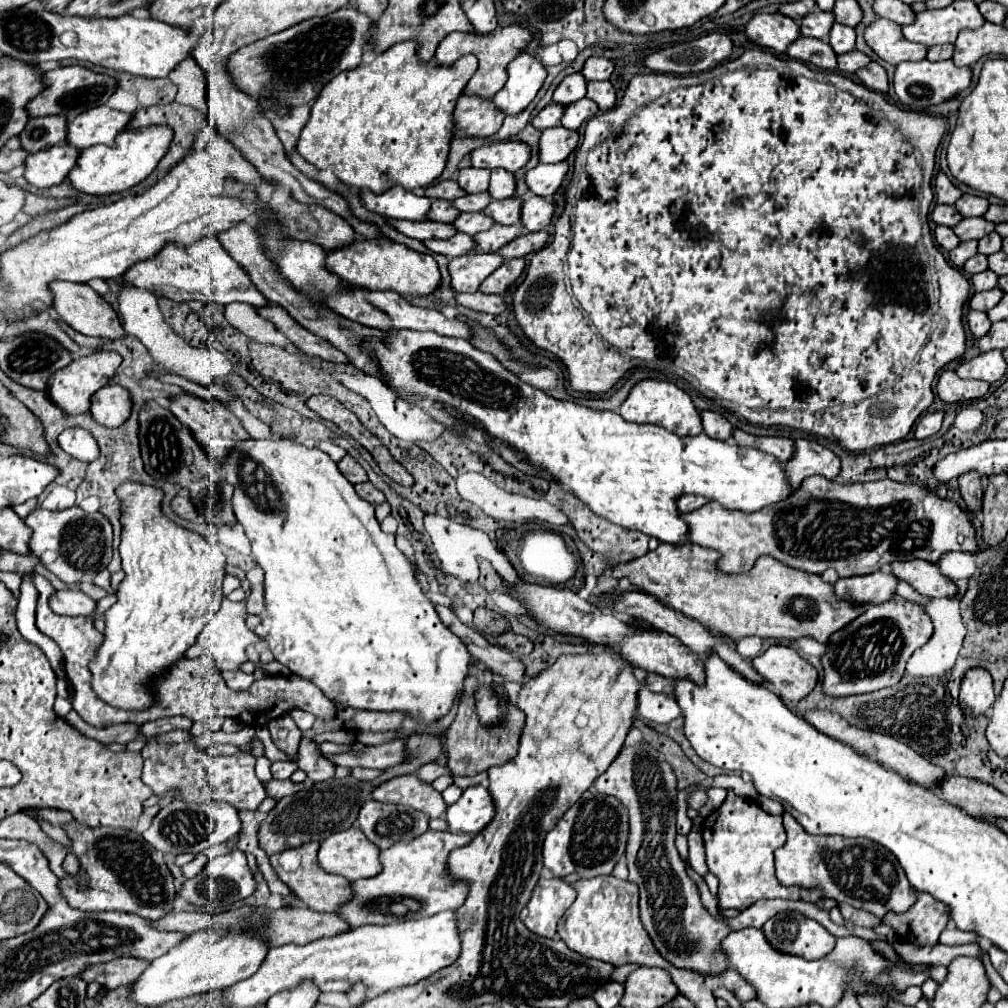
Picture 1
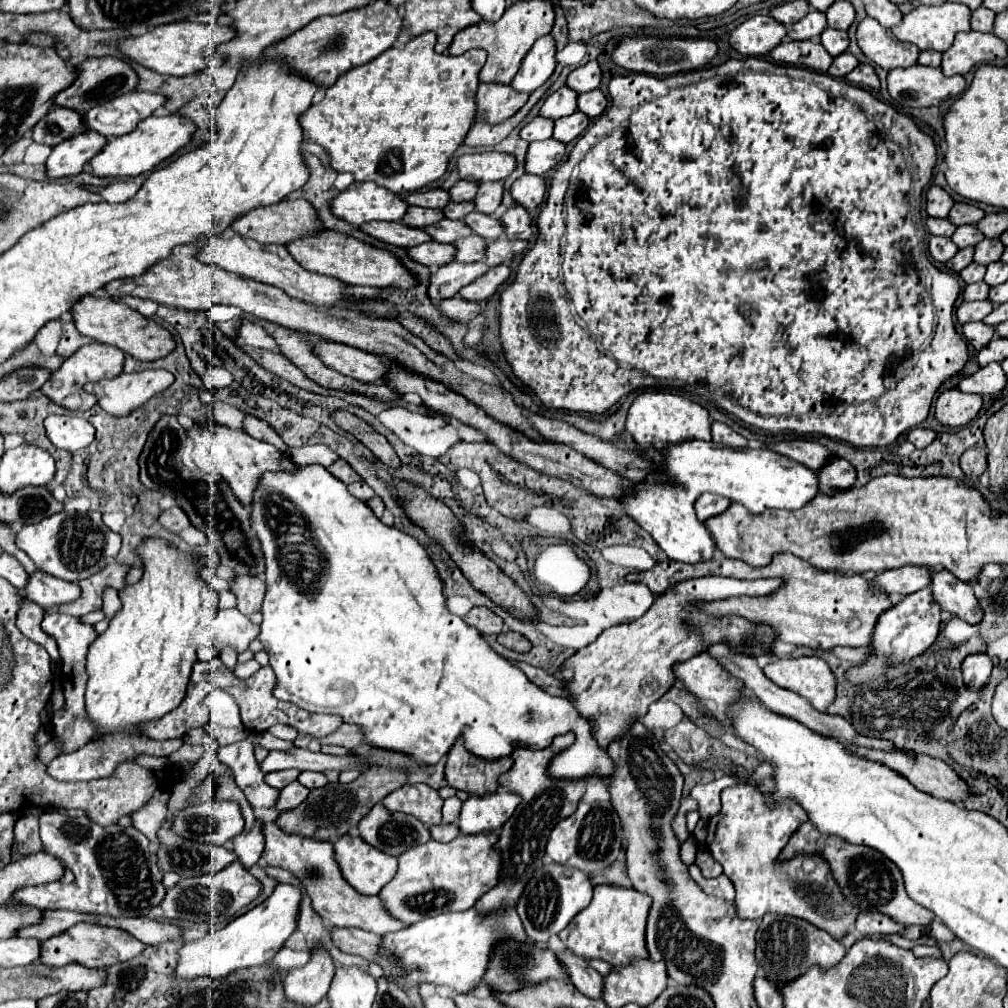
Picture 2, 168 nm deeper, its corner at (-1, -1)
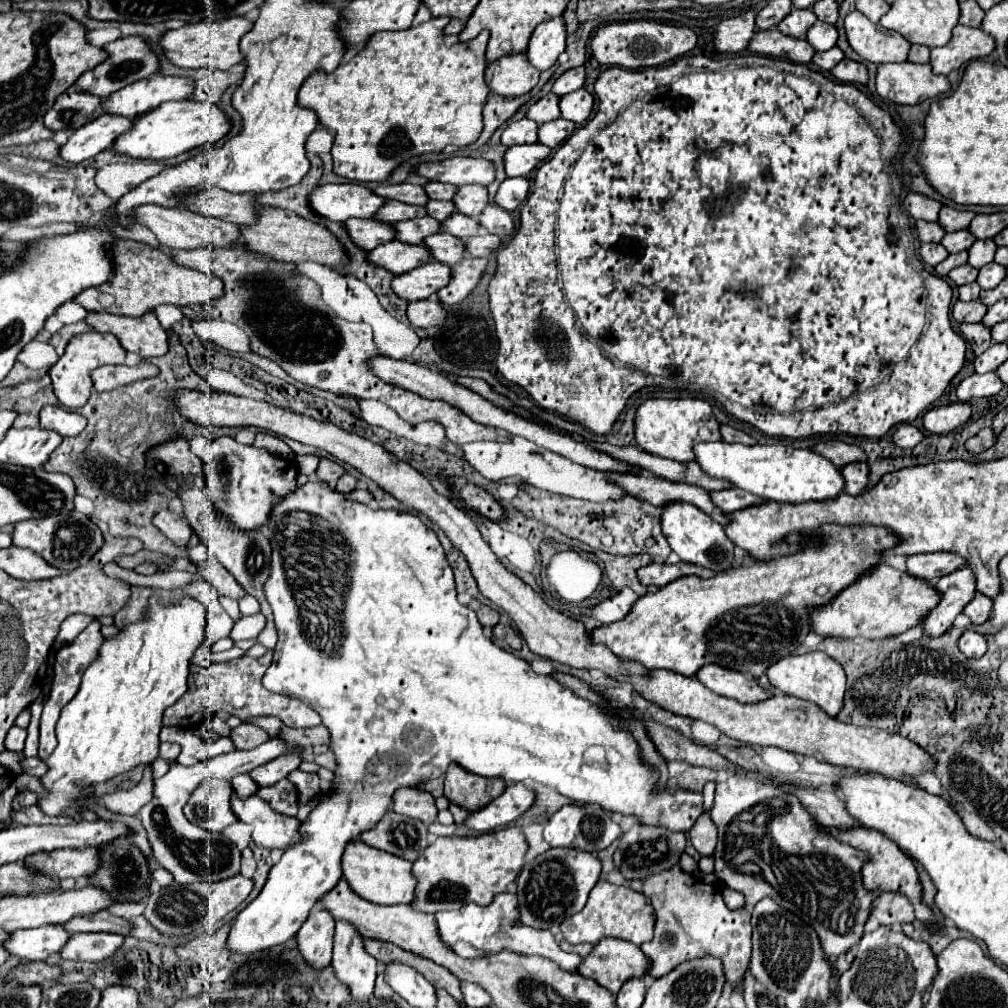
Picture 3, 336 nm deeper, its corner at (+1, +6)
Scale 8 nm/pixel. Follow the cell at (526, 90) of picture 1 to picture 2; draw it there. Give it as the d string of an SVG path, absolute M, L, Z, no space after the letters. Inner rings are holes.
M547 34L543 38L539 38L533 48L527 52L519 72L515 74L515 78L511 80L511 88L515 92L523 92L523 94L533 94L541 84L545 84L549 80L549 76L555 70L555 42L553 38Z

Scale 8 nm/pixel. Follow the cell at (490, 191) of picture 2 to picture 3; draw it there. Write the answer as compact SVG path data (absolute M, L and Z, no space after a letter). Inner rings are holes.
M459 187L455 197L453 197L455 209L463 215L469 215L473 219L479 217L479 213L483 211L483 207L489 203L489 195L487 195L487 187Z

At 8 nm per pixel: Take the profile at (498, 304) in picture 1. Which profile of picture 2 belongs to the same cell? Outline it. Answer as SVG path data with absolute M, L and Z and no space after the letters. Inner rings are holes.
M453 296L447 298L439 304L441 312L447 314L449 318L457 320L457 322L469 322L473 316L477 316L477 312L481 312L481 306L477 302L469 302L461 296Z

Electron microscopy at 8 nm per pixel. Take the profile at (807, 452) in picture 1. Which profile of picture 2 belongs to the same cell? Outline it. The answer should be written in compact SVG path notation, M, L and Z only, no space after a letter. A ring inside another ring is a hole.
M831 456L829 462L825 462L817 470L817 478L819 478L819 490L831 494L833 490L851 488L855 482L855 470L843 458Z

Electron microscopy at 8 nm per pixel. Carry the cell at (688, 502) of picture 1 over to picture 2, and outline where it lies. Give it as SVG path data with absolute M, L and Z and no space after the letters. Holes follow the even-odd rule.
M701 494L697 500L695 500L695 512L697 512L697 518L703 522L711 516L717 516L721 514L731 502L727 498L721 498L717 494Z

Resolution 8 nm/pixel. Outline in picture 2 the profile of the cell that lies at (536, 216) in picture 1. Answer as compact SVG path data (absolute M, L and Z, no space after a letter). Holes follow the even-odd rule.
M513 206L501 216L505 224L505 232L509 238L521 238L521 240L531 240L533 236L533 218L523 206Z

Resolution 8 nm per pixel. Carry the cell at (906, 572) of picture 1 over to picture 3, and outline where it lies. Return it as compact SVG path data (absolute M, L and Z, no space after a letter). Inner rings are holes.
M975 595L975 599L965 607L965 615L971 617L973 625L983 625L989 617L991 617L991 611L993 611L993 601L987 599L985 595Z

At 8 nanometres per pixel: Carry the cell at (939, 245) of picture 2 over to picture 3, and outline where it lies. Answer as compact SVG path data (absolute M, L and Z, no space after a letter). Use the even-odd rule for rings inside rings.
M925 243L919 247L919 255L921 255L921 261L925 261L927 265L935 267L937 263L945 261L947 259L947 251L943 251L943 245L941 243Z

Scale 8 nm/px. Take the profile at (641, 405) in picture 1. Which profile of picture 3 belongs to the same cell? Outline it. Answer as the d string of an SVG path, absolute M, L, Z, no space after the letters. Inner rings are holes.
M647 399L635 417L635 437L643 451L673 459L673 461L695 461L693 447L701 441L721 441L719 423L713 421L713 411L707 401L701 399Z

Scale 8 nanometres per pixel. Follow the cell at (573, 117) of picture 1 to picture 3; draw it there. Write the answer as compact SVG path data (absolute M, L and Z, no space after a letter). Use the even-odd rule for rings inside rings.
M555 119L551 123L543 123L539 125L539 143L547 145L551 149L559 147L567 137L571 137L571 133L575 131L575 123L567 121L567 119Z

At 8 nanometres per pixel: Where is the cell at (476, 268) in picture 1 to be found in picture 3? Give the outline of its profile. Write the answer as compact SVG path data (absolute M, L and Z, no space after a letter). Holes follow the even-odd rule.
M427 261L409 273L397 275L391 281L391 289L405 301L421 301L429 299L435 291L439 291L439 287L445 287L447 279L451 279L449 267L443 267L443 263Z

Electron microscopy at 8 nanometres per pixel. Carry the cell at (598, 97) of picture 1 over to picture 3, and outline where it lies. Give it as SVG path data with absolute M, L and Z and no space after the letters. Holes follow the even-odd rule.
M579 89L575 93L561 97L561 103L559 103L561 117L577 125L587 121L587 117L591 115L591 109L593 109L593 95L587 93L585 89Z

